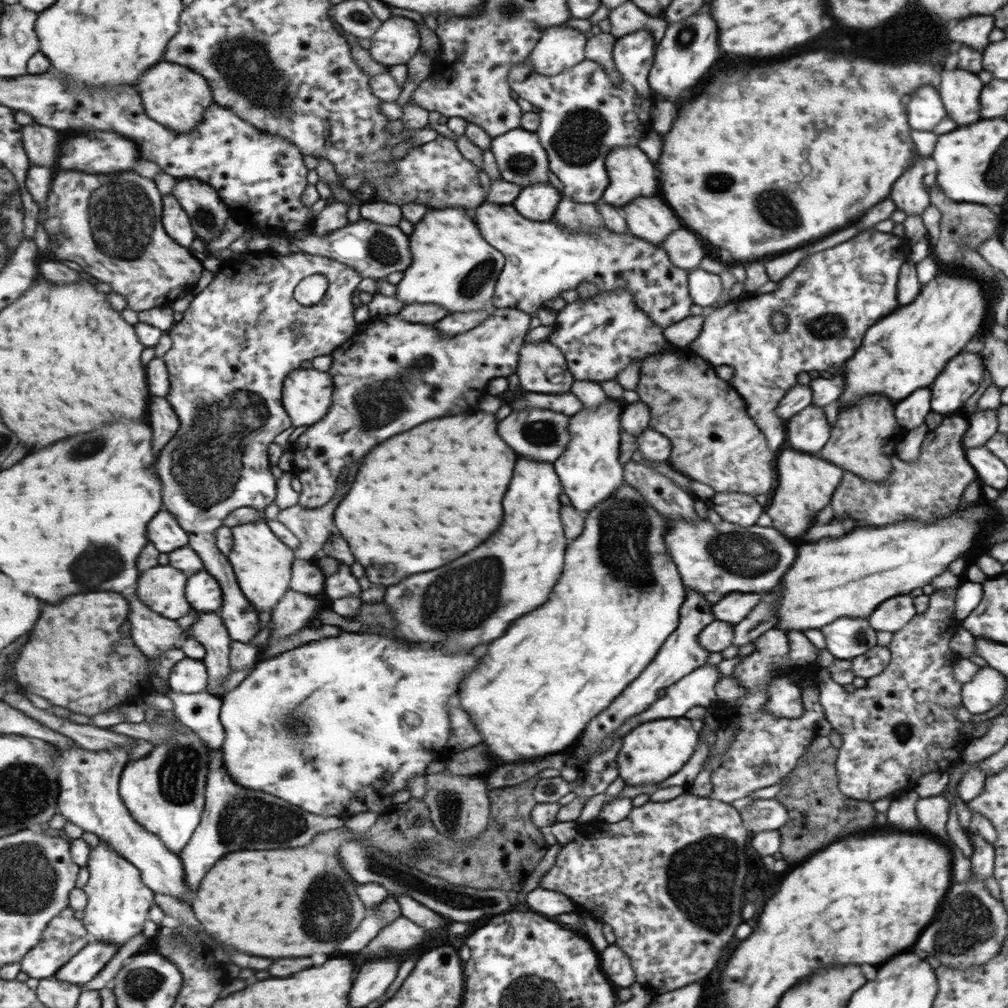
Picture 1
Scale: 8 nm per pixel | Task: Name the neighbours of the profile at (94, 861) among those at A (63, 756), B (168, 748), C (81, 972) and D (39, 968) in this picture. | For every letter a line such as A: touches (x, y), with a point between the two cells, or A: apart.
A: touches (131, 862)
B: apart
C: touches (105, 942)
D: touches (86, 929)

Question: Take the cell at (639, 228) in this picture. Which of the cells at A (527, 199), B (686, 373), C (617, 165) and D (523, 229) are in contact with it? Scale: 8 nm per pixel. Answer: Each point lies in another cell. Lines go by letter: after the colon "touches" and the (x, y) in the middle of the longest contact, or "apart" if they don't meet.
A: apart
B: apart
C: touches (633, 199)
D: touches (644, 240)

